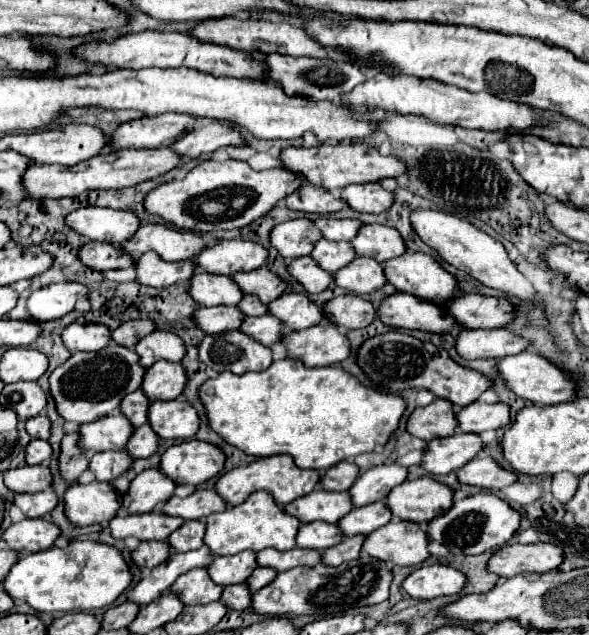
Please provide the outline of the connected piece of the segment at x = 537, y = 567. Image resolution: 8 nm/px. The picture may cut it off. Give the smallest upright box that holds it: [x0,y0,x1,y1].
[488,543,564,579]

